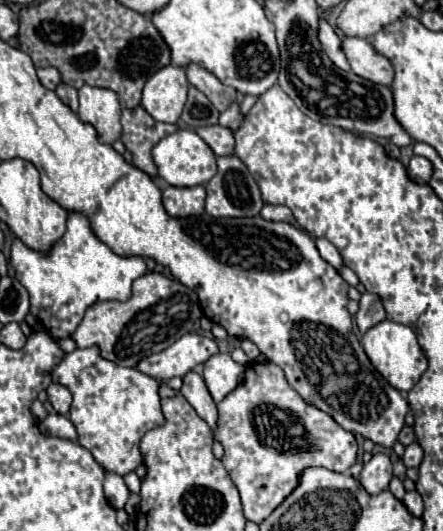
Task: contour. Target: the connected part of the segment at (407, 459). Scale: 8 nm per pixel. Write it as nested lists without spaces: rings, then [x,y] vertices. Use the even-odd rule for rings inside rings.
[[[411,443],[405,447],[405,455],[401,457],[405,467],[419,467],[421,459],[423,459],[423,449],[417,443]]]

